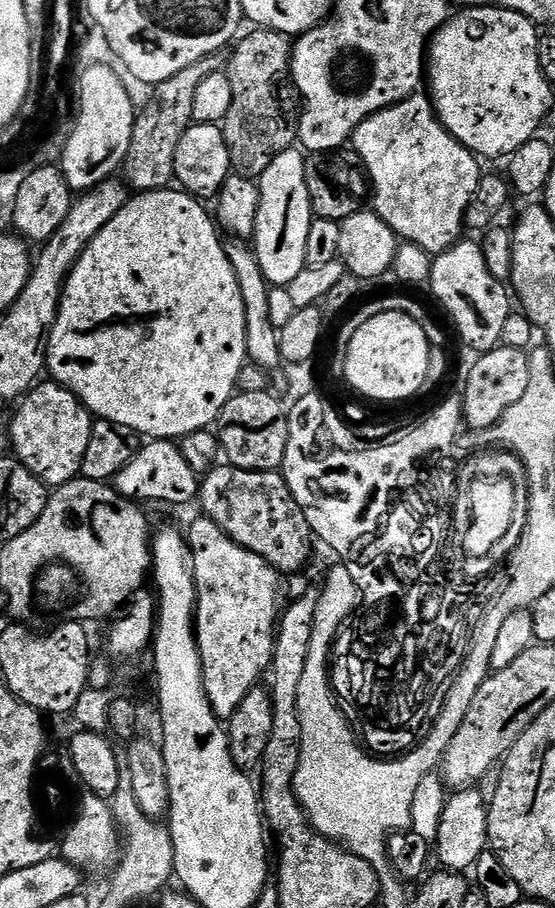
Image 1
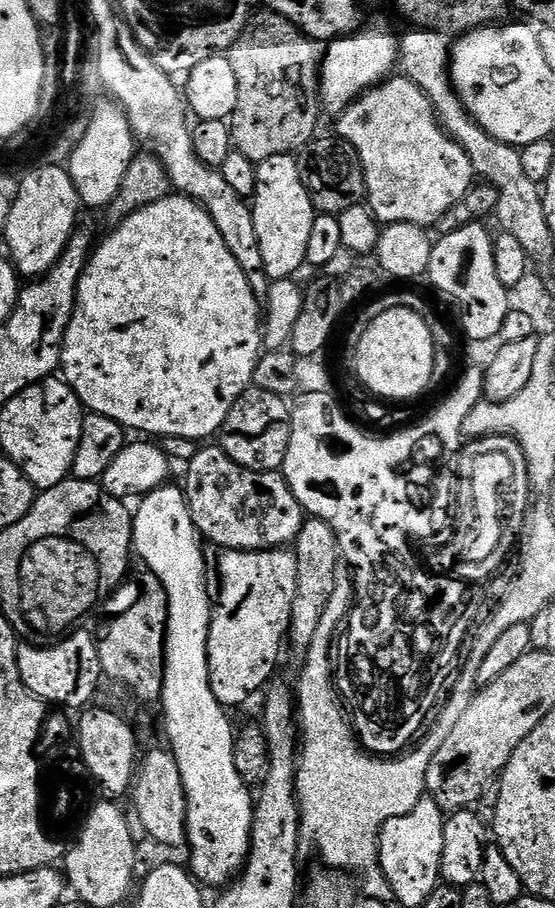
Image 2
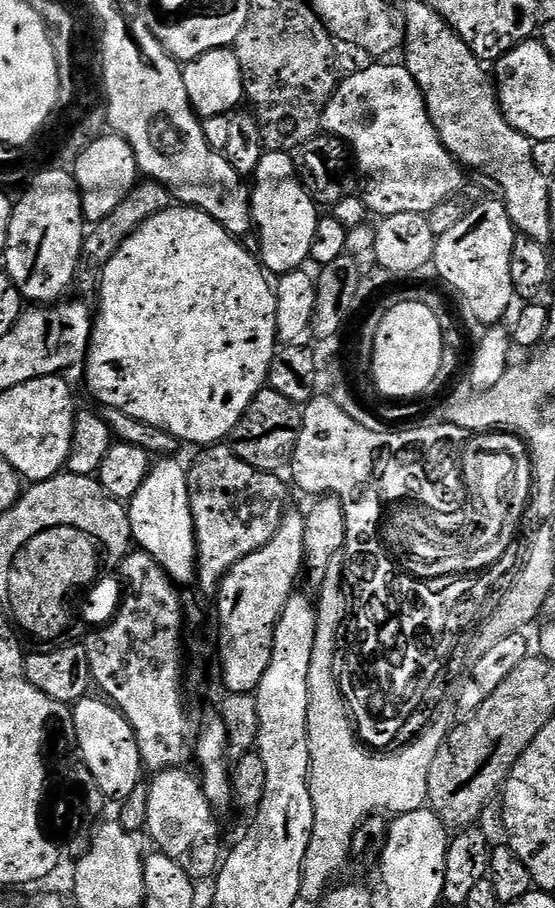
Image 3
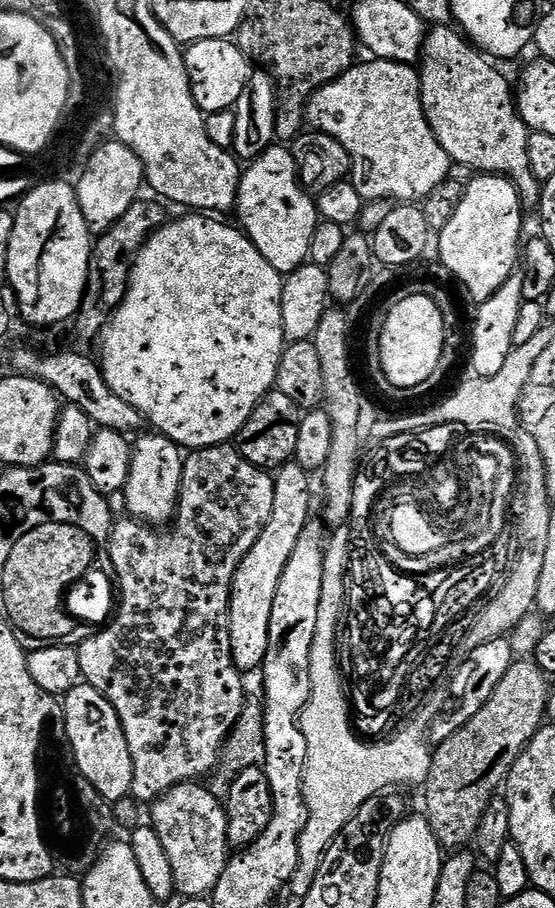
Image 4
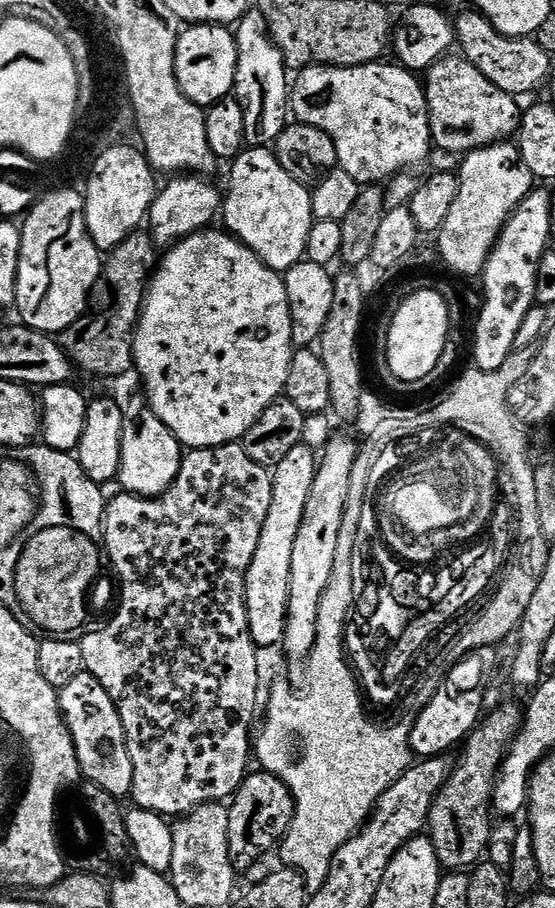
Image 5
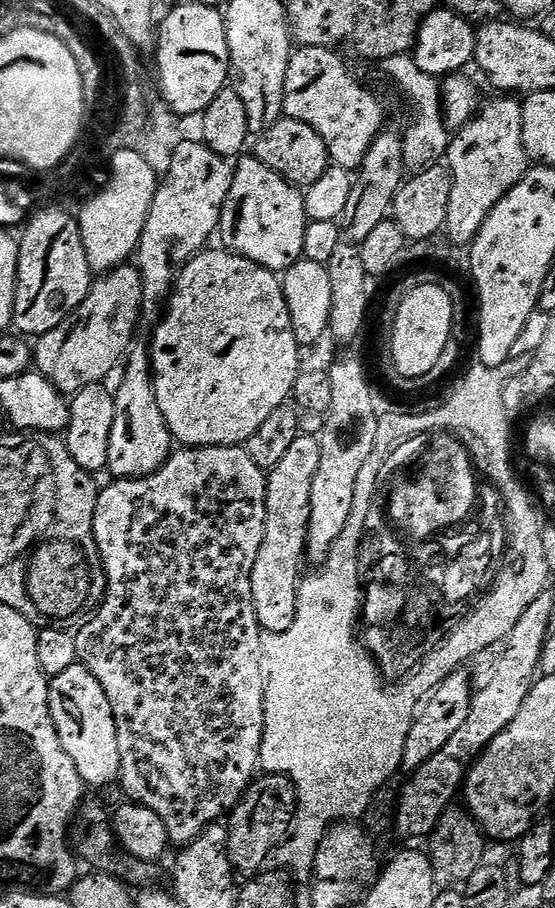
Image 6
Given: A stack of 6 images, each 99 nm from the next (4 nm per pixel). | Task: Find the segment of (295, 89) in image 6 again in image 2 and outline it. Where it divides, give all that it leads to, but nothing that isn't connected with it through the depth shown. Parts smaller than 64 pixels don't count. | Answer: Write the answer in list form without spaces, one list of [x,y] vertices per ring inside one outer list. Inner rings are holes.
[[[403,74],[393,75],[391,78],[385,80],[383,84],[377,84],[375,88],[368,89],[363,96],[357,96],[343,112],[339,113],[337,120],[340,121],[336,124],[335,135],[339,139],[345,140],[346,143],[352,144],[356,153],[360,155],[360,164],[364,167],[366,204],[372,215],[376,217],[381,225],[416,224],[422,229],[431,229],[431,224],[432,227],[439,225],[440,219],[474,186],[474,171],[470,158],[464,149],[441,127],[441,123],[437,119],[436,109],[433,108],[432,101],[429,100],[427,94]]]

